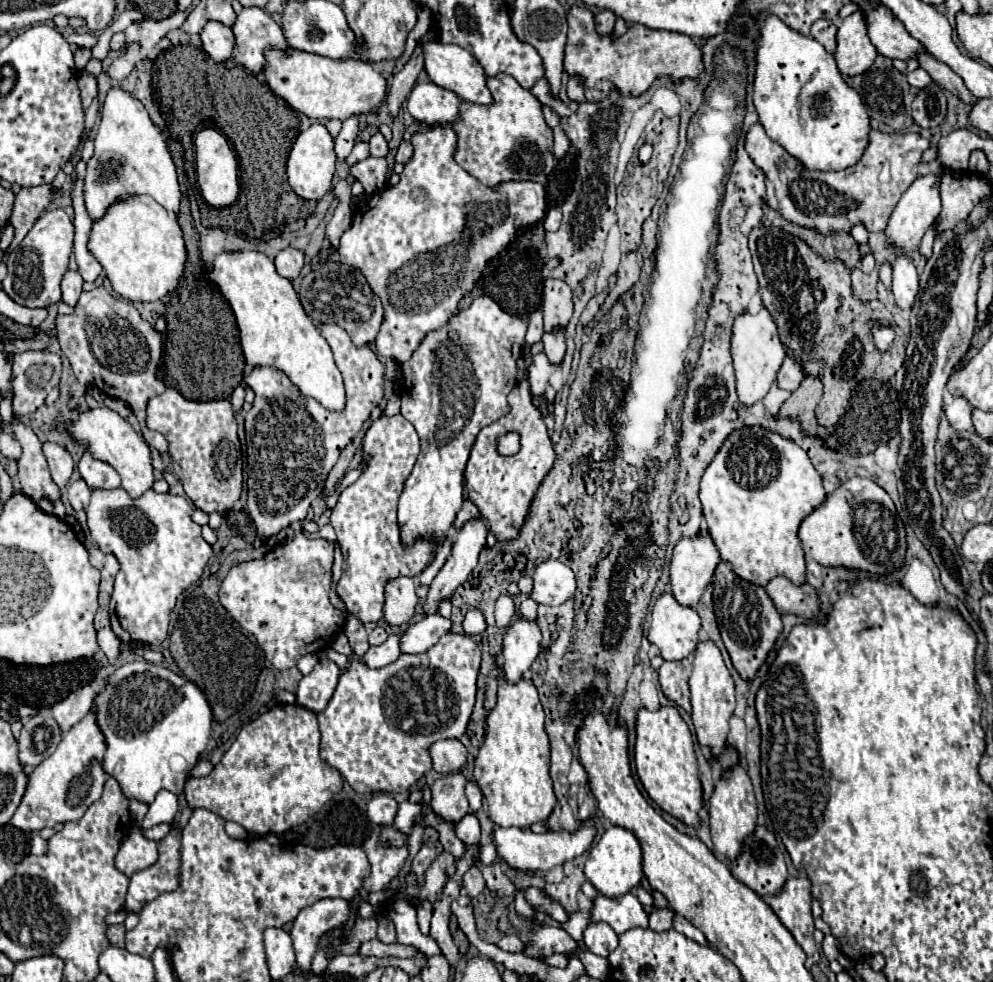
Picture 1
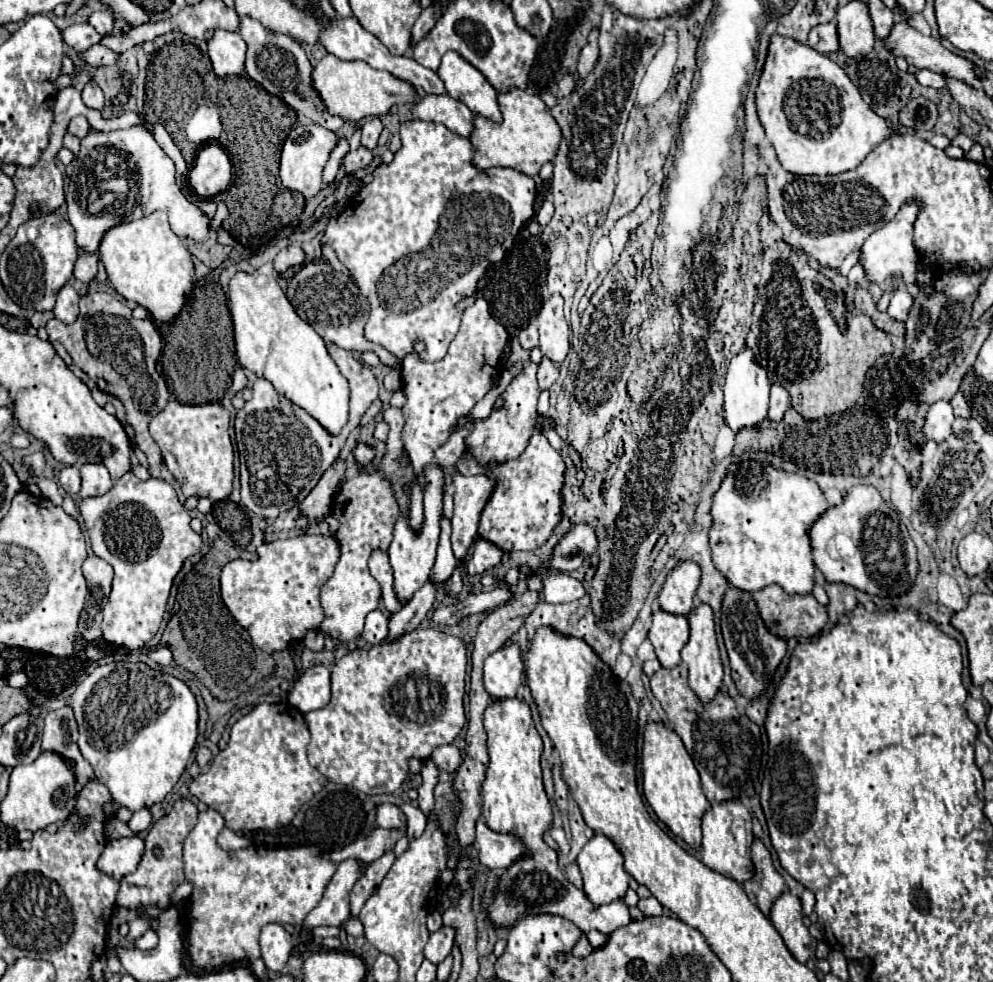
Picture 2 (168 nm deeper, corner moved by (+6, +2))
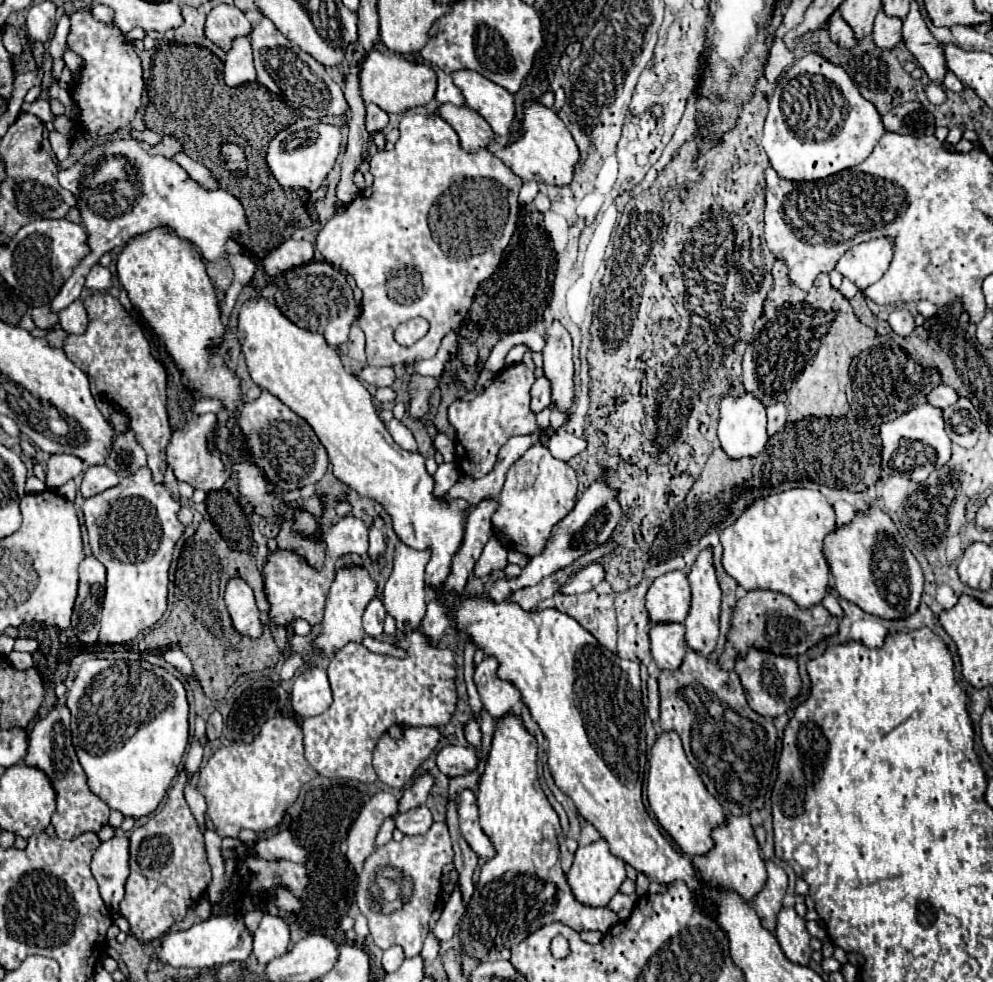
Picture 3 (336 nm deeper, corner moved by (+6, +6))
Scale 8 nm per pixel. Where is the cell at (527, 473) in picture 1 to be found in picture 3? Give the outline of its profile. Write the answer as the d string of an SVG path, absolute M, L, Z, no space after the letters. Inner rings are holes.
M536 443L508 469L508 481L500 493L500 509L494 513L496 535L506 549L514 549L526 557L534 557L534 555L542 553L542 549L546 547L546 543L550 539L552 527L572 511L574 503L576 503L576 473L574 473L574 469L566 461L554 459L552 453L548 451L548 447Z

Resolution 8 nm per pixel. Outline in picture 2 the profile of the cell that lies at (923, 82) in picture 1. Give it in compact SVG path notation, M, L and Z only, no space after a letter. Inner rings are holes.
M920 69L916 73L916 79L924 87L944 87L944 77L940 73L934 73L934 71L928 71L928 69Z

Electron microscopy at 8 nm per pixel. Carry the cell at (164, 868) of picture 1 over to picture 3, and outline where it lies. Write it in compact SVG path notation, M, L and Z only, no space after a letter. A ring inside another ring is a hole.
M182 769L178 783L168 793L164 809L130 833L130 877L120 903L120 915L130 923L130 933L140 943L162 937L174 923L182 921L212 879L202 831L184 799L186 781L186 771Z

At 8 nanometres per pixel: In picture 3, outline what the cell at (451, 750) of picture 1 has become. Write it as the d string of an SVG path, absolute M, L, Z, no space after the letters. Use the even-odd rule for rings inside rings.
M448 745L438 753L438 769L448 777L468 775L478 767L478 755L472 747Z

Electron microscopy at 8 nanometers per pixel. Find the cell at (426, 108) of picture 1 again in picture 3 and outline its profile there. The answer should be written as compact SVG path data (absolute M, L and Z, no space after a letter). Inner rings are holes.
M440 105L438 113L452 125L452 129L460 137L462 149L468 153L478 151L480 147L488 147L494 139L492 127L486 123L484 117L480 117L476 111L468 107L456 107L456 105Z

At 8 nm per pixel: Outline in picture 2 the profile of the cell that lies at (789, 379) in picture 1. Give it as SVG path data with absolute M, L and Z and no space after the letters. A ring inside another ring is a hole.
M772 385L770 389L770 409L768 417L774 421L780 421L784 411L790 407L790 393L786 393L786 387L782 385Z

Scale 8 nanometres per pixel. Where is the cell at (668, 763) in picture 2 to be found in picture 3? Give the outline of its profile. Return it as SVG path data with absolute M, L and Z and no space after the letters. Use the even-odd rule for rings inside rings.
M662 733L656 739L650 755L646 789L648 803L656 821L686 855L706 855L714 847L712 831L726 821L726 811L708 793L702 779L698 777L698 771L688 763L678 733Z

